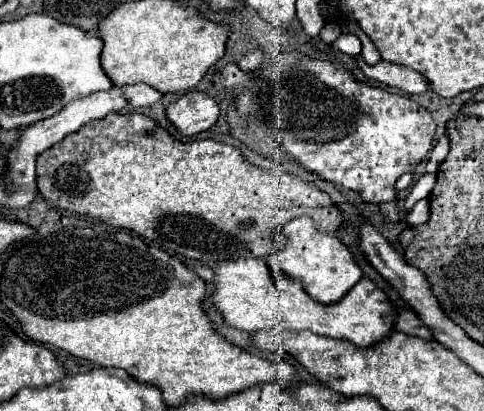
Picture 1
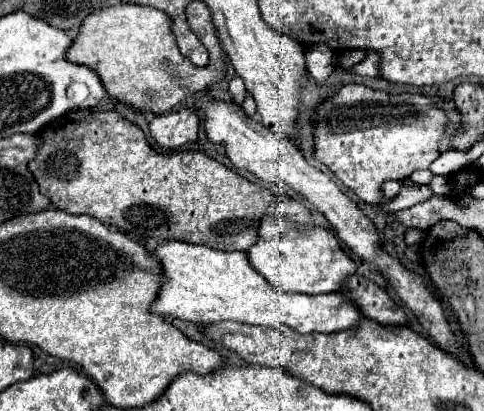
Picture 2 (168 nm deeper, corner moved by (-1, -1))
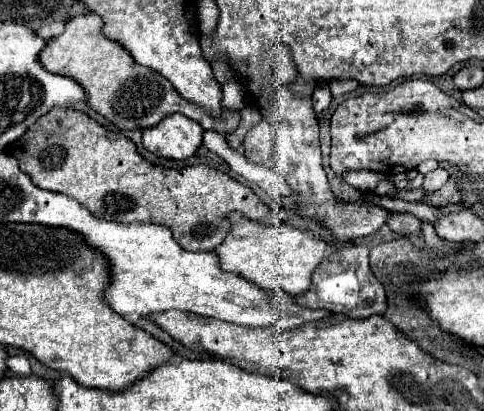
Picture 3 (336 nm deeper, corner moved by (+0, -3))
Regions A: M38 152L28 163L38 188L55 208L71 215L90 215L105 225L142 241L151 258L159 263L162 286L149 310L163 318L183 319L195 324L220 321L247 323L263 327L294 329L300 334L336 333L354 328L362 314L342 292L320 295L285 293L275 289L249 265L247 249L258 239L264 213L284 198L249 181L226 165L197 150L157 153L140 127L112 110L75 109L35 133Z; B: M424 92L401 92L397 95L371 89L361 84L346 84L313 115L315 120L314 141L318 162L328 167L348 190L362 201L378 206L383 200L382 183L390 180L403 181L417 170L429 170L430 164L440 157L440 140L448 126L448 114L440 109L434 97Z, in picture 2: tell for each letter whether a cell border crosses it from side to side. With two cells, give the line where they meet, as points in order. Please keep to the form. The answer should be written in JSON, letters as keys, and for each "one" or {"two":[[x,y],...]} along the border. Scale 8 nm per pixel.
{"A":{"two":[[141,240],[144,237],[153,240],[176,239],[220,250],[244,251]]},"B":"one"}

